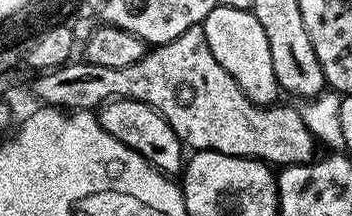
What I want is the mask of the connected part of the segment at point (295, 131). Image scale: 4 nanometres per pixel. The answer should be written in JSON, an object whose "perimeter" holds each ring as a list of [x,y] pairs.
{"perimeter":[[[202,24],[189,27],[171,42],[148,48],[143,57],[129,67],[97,67],[79,59],[60,69],[40,72],[36,77],[39,78],[33,84],[33,92],[44,106],[64,111],[95,111],[112,97],[132,97],[158,111],[169,127],[173,127],[184,146],[195,151],[210,151],[230,157],[253,157],[257,161],[266,161],[272,167],[303,165],[316,156],[317,142],[305,127],[298,108],[294,104],[276,103],[264,107],[252,103],[241,87],[237,87],[233,75],[229,75],[229,71],[225,71],[225,67],[213,59],[213,51],[209,51],[209,39],[205,39]]]}

